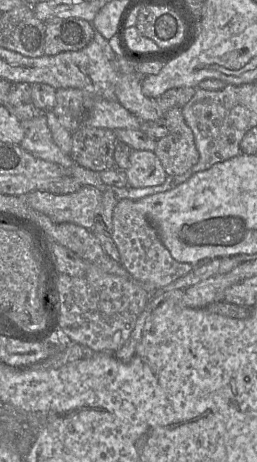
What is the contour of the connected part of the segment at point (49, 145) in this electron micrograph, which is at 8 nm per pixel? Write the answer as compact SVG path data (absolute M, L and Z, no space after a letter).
M45 114L20 122L24 131L21 148L39 159L58 164L66 169L76 164L70 155L64 154L55 144Z

